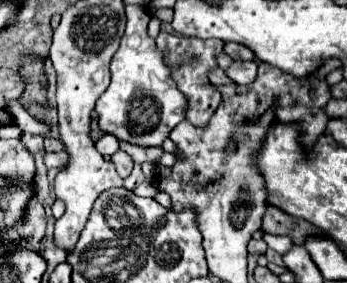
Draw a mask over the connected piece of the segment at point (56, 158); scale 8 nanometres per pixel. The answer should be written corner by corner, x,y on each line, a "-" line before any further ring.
60,151
60,153
44,153
44,165
50,169
50,167
62,167
62,165
66,165
66,159
68,159
68,155
64,153
64,151

